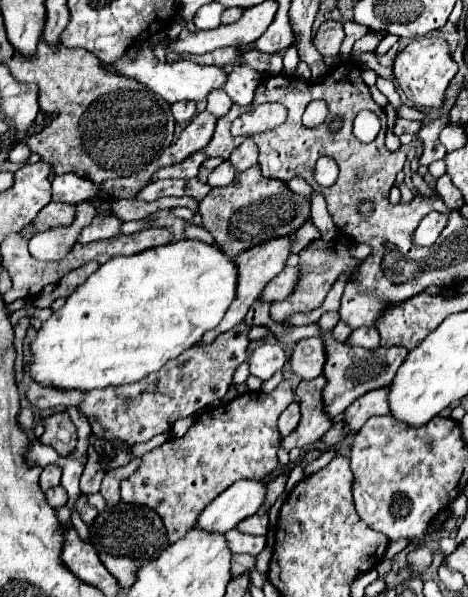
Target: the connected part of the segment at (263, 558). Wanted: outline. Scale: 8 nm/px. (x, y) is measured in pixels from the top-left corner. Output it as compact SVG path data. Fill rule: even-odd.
M266 546L258 556L256 556L256 570L266 578L268 576L268 562L272 560L272 552L270 552L270 548Z

